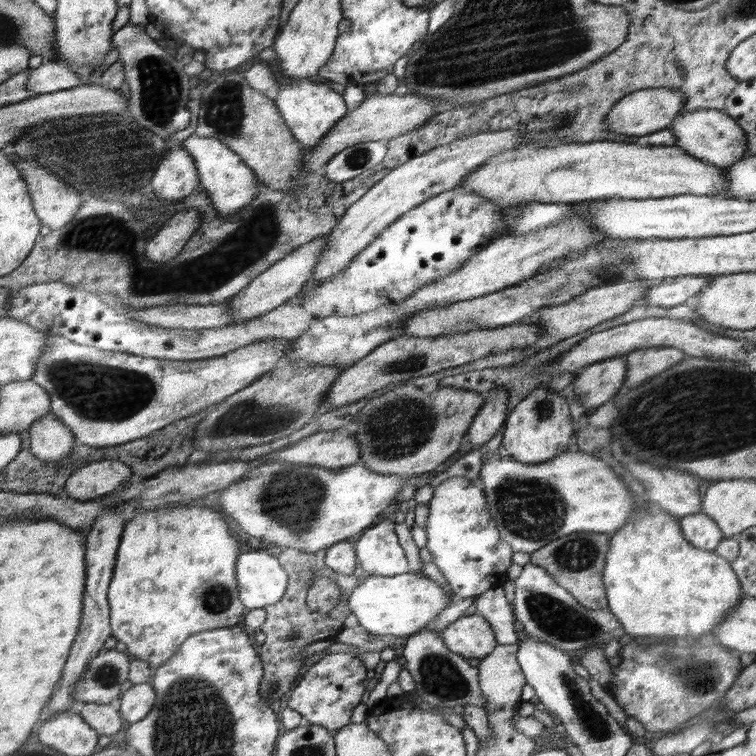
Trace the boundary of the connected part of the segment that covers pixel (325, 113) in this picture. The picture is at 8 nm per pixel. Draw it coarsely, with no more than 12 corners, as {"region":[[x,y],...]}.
{"region":[[280,81],[274,101],[290,132],[314,148],[348,114],[342,94]]}

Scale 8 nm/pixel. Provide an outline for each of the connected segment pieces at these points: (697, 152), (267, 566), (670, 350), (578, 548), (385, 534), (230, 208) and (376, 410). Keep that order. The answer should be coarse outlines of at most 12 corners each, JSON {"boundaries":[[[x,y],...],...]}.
{"boundaries":[[[683,110],[668,129],[677,147],[718,167],[749,150],[719,110]],[[247,550],[236,566],[248,611],[285,596],[288,572],[268,550]],[[674,347],[641,348],[625,355],[624,386],[641,386],[681,363]],[[609,533],[566,535],[531,554],[587,609],[608,608]],[[384,519],[356,538],[361,567],[408,573],[396,523]],[[195,134],[194,156],[218,216],[231,218],[259,192],[256,174],[217,138]],[[392,386],[353,416],[359,462],[430,472],[456,452],[481,393]]]}

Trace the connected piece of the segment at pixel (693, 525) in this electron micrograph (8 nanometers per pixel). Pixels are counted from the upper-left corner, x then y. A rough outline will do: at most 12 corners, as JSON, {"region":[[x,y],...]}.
{"region":[[702,512],[679,524],[690,544],[713,552],[724,538],[717,521]]}

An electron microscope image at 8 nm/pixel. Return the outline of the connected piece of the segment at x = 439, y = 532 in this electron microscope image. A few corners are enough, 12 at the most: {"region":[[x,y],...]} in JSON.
{"region":[[481,480],[434,487],[424,527],[454,598],[490,590],[512,548]]}

